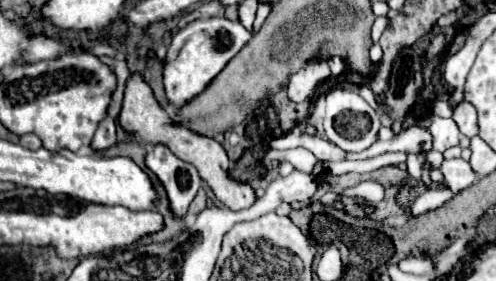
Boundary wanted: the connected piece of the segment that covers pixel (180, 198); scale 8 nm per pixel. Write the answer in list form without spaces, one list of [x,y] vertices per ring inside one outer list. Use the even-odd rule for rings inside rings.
[[[156,145],[146,155],[146,167],[162,183],[174,217],[184,219],[188,205],[200,189],[200,175],[194,165],[178,159],[166,145]]]

